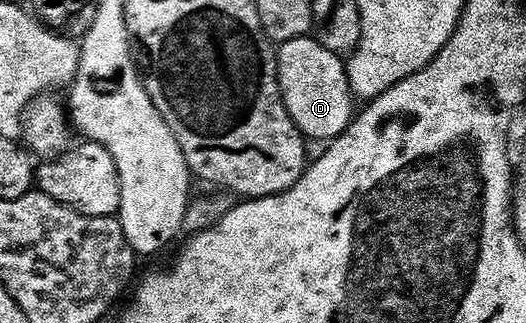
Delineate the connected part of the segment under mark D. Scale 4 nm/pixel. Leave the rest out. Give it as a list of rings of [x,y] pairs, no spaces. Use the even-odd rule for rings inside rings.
[[[314,36],[281,43],[276,57],[282,99],[298,131],[307,139],[315,138],[321,144],[338,138],[350,127],[356,114],[350,77],[346,74],[347,63],[339,55],[328,52],[328,48],[321,46]]]

